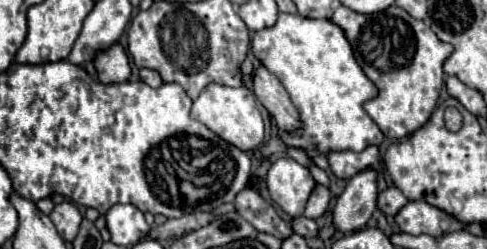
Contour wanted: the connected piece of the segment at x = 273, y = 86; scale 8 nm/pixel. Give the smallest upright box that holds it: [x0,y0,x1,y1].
[253,66,299,132]

